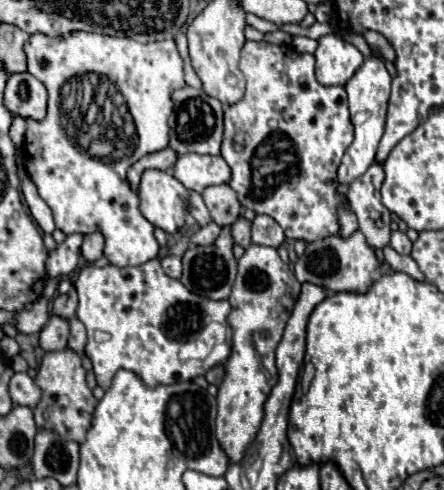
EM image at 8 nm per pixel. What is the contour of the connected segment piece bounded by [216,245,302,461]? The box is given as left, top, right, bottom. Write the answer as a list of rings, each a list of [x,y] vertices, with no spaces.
[[[250,245],[246,253],[238,259],[238,275],[228,297],[232,306],[228,323],[234,331],[232,355],[224,365],[226,375],[218,387],[216,417],[216,437],[230,461],[242,459],[246,447],[252,443],[254,435],[260,429],[264,401],[278,381],[278,373],[274,367],[274,351],[292,315],[292,307],[300,297],[300,289],[302,287],[296,281],[294,273],[280,259],[274,247]]]

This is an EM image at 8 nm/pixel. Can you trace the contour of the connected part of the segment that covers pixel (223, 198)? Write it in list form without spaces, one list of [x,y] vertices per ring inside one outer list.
[[[226,183],[206,187],[202,197],[204,197],[204,203],[206,203],[210,215],[212,215],[212,221],[218,223],[220,227],[232,225],[242,215],[242,205],[238,201],[238,195]]]

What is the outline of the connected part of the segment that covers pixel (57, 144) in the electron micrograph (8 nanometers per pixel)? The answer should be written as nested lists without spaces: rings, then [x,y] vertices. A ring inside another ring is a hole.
[[[74,31],[68,37],[46,37],[42,33],[30,35],[26,43],[28,57],[28,73],[38,77],[48,89],[48,115],[44,121],[36,123],[32,119],[26,121],[26,171],[38,187],[38,195],[46,201],[46,205],[54,213],[56,227],[64,233],[92,233],[100,231],[106,239],[104,257],[116,267],[140,265],[158,255],[158,241],[154,239],[154,225],[142,217],[138,209],[138,195],[130,191],[126,181],[126,171],[132,163],[136,163],[142,155],[160,151],[168,147],[168,117],[172,113],[172,91],[184,87],[184,63],[176,49],[174,39],[156,41],[152,45],[136,43],[134,39],[108,37],[98,33]],[[92,75],[98,91],[106,91],[104,97],[110,101],[114,97],[114,111],[122,115],[122,141],[110,143],[106,139],[106,131],[100,133],[100,125],[94,121],[86,121],[84,111],[84,77]]]

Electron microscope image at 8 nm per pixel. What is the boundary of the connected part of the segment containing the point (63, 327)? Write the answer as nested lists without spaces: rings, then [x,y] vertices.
[[[52,315],[46,327],[40,331],[40,345],[44,351],[64,349],[68,343],[68,319],[60,319],[60,315]]]

